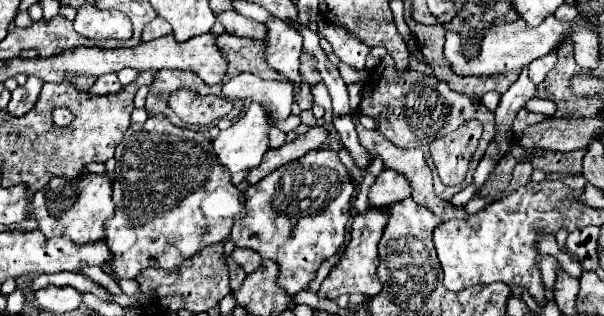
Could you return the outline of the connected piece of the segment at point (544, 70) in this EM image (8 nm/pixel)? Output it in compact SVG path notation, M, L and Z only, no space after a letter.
M552 52L552 54L548 54L548 56L542 56L542 58L534 60L534 62L530 62L530 66L528 66L530 80L532 80L534 84L540 84L540 82L546 78L546 74L554 68L554 64L556 64L556 52Z

